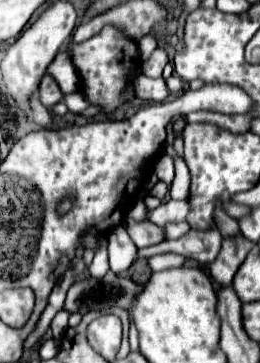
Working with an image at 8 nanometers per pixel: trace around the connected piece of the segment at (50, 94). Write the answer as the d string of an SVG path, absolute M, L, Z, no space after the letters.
M44 75L42 81L40 81L40 101L44 107L54 107L56 103L62 101L62 91L58 87L58 83L50 77L50 75Z

